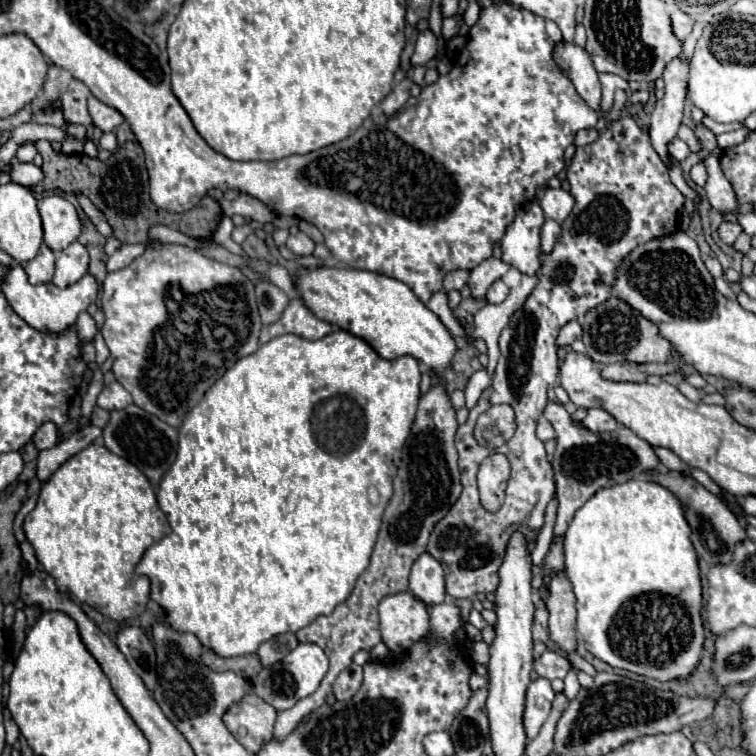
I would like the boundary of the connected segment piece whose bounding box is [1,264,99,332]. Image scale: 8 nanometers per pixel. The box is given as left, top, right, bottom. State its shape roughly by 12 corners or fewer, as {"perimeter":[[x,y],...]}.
{"perimeter":[[11,264],[1,292],[33,328],[63,332],[97,298],[95,276],[29,284]]}

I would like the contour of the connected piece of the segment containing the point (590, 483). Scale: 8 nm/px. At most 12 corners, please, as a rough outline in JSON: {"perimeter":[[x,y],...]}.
{"perimeter":[[559,402],[553,472],[565,536],[577,508],[609,482],[659,468],[653,446],[621,426],[593,434]]}

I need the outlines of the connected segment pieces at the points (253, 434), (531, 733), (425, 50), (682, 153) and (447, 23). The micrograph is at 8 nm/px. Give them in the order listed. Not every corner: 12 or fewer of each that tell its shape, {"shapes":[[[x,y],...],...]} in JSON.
{"shapes":[[[335,330],[185,416],[137,572],[229,658],[345,602],[415,358]],[[549,680],[529,684],[525,702],[525,732],[537,736],[551,712],[553,692]],[[431,30],[419,34],[413,66],[425,66],[437,52]],[[675,138],[669,144],[669,152],[675,160],[685,160],[691,150]],[[463,14],[443,18],[443,38],[457,36]]]}

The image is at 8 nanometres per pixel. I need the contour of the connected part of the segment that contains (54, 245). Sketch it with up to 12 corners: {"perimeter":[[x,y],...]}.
{"perimeter":[[61,196],[39,200],[45,244],[53,252],[81,234],[75,206]]}

